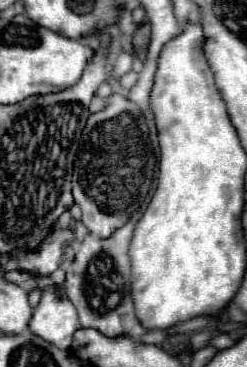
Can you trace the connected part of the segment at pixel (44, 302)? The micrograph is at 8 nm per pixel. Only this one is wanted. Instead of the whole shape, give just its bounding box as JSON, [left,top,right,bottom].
[29,289,81,351]

